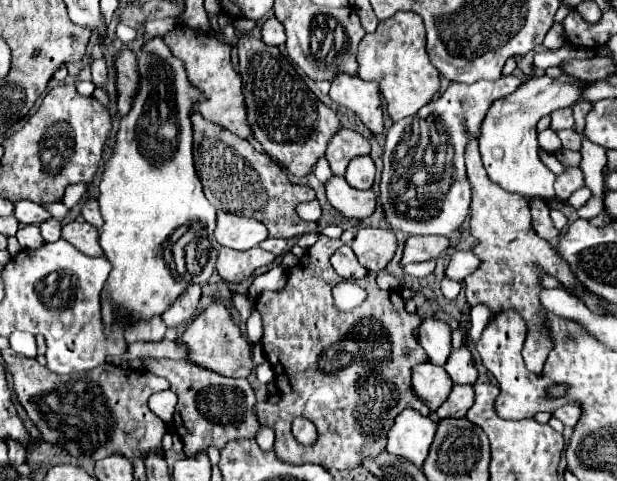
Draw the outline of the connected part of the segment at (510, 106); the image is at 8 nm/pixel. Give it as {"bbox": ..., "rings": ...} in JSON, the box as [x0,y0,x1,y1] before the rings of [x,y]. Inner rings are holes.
{"bbox":[479,75,583,199],"rings":[[[543,75],[543,77],[531,77],[509,97],[501,97],[493,101],[481,125],[481,137],[479,137],[481,159],[493,183],[503,187],[505,191],[519,193],[523,197],[533,195],[533,197],[551,199],[555,195],[553,191],[555,175],[539,161],[539,155],[537,155],[539,143],[537,143],[535,125],[543,115],[549,115],[555,109],[571,107],[581,97],[581,87],[583,87],[583,81],[571,75],[569,77],[563,75],[559,79],[551,79]]]}

